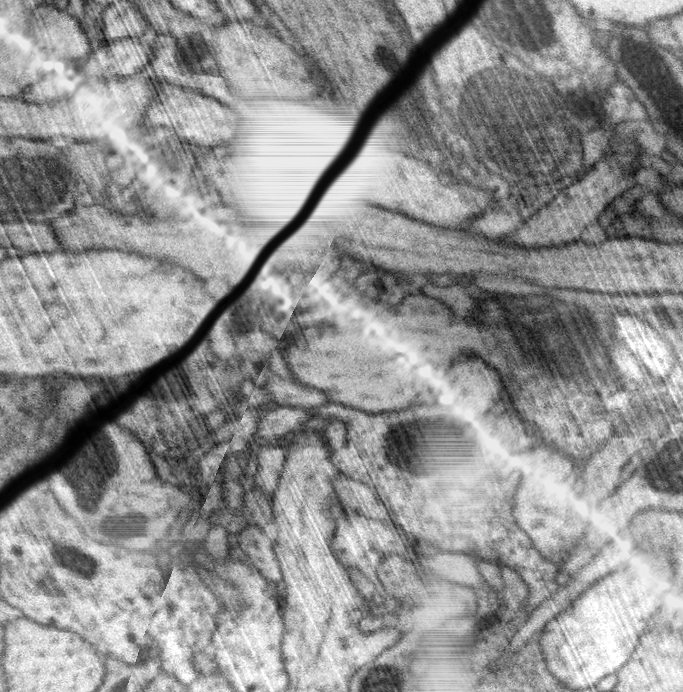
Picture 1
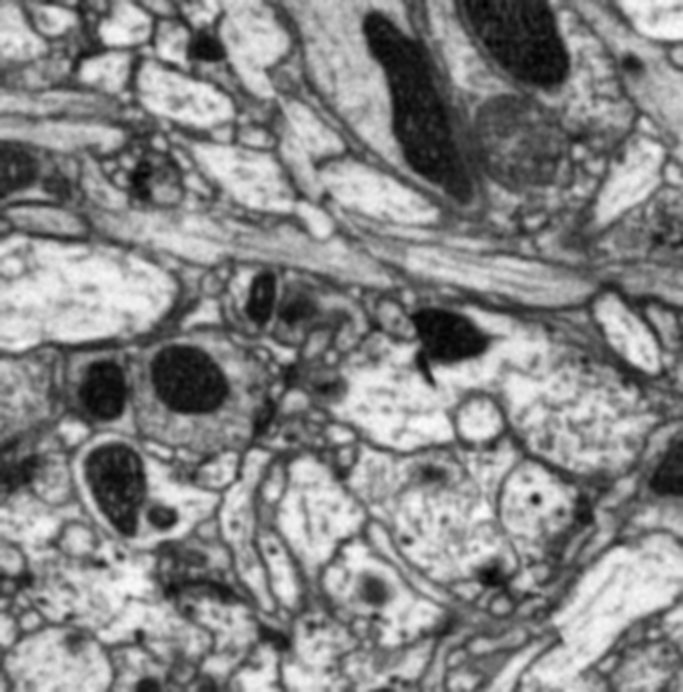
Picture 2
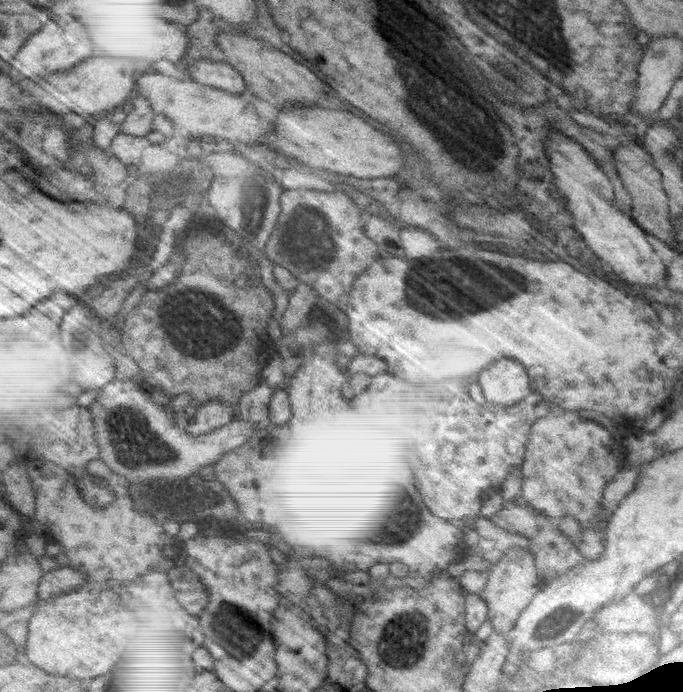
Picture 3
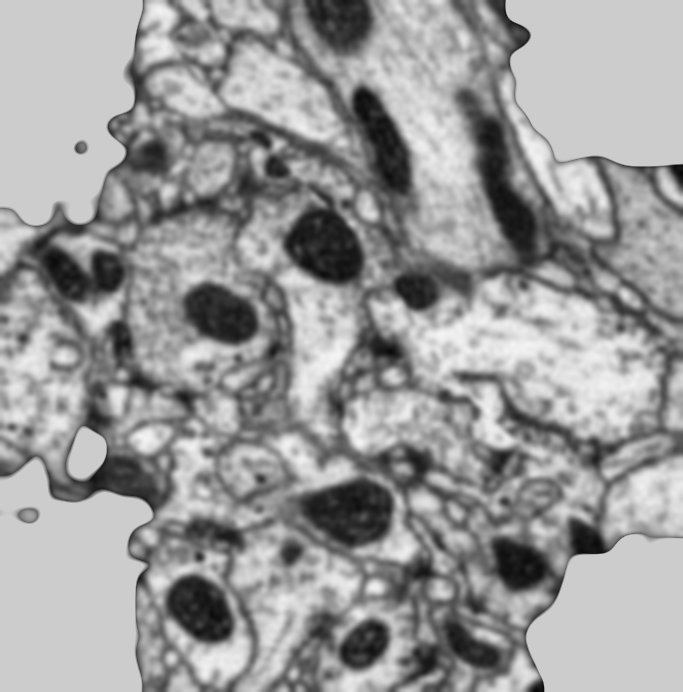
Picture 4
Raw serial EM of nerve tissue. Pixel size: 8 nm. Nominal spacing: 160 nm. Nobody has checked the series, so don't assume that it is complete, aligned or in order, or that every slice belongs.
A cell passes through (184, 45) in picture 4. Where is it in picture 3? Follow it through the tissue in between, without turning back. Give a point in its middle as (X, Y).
(220, 74)

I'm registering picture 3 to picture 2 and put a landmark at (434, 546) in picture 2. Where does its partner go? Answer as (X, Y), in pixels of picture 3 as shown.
(447, 470)

